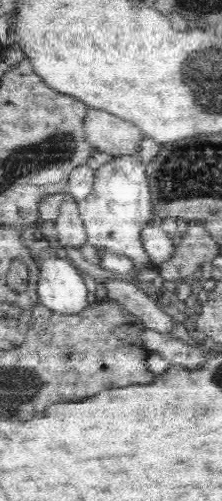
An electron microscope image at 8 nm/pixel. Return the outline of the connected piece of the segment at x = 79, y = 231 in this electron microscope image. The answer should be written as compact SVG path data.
M66 192L64 202L60 206L60 216L54 220L55 228L58 233L58 241L62 246L80 248L86 243L86 229L83 220L79 215L77 201Z

